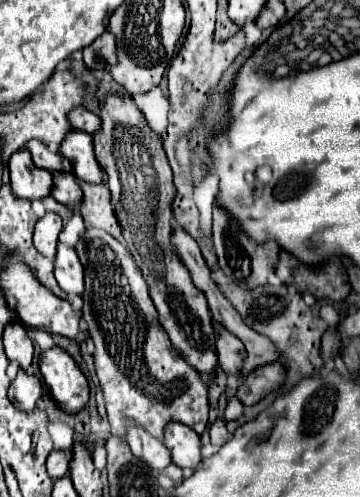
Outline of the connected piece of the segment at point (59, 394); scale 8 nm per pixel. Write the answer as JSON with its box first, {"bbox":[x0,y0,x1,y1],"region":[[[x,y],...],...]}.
{"bbox":[40,345,88,413],"region":[[[56,345],[42,351],[40,373],[62,411],[76,413],[86,405],[88,381],[78,363],[62,347]]]}

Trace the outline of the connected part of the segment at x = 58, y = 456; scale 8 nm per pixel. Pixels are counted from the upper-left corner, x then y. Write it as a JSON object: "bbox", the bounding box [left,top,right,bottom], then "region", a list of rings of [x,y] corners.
{"bbox":[46,449,72,479],"region":[[[60,449],[60,451],[52,451],[48,455],[48,461],[46,461],[46,467],[48,467],[48,475],[52,479],[60,479],[68,473],[68,461],[72,457],[72,451],[70,449]]]}

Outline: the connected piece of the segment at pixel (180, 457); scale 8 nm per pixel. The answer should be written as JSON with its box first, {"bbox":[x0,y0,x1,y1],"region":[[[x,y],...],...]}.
{"bbox":[164,423,200,467],"region":[[[168,423],[164,429],[164,445],[178,467],[198,467],[200,463],[200,437],[182,423]]]}

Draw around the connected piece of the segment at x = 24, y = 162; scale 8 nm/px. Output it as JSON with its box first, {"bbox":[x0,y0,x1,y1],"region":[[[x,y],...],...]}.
{"bbox":[10,147,52,199],"region":[[[26,147],[18,149],[10,161],[10,181],[12,181],[12,191],[20,199],[44,199],[50,195],[52,189],[52,173],[46,169],[38,169],[32,163],[30,151]]]}

